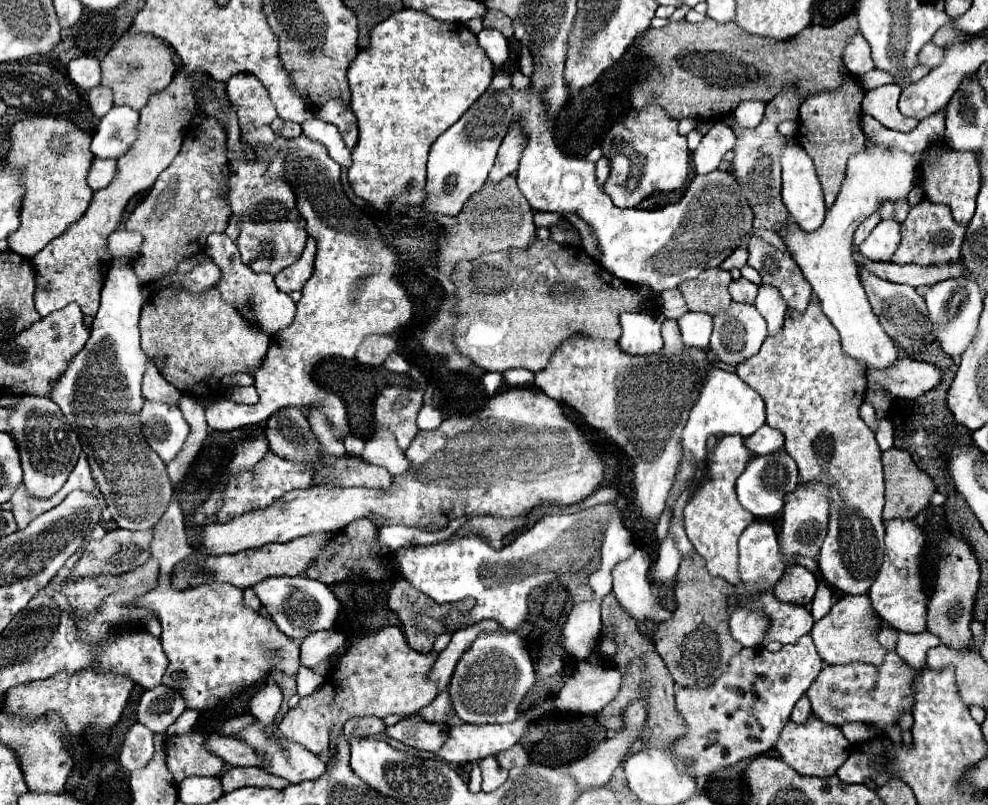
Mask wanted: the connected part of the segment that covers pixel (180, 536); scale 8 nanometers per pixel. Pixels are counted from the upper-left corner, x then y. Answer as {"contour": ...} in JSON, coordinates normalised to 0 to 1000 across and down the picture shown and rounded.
{"contour":[[[180,622],[172,625],[164,645],[156,652],[156,670],[152,677],[152,687],[162,699],[162,709],[166,704],[166,714],[174,712],[176,702],[184,694],[192,692],[196,684],[188,672],[188,647]]]}

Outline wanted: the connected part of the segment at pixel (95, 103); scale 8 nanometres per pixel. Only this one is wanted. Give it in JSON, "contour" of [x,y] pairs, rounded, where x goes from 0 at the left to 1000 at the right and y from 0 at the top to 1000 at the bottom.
{"contour":[[[99,106],[99,108],[95,108],[95,111],[89,116],[89,128],[91,128],[91,133],[93,133],[93,140],[95,140],[99,148],[103,148],[103,145],[115,133],[115,128],[113,128],[113,113],[111,113],[109,108]]]}

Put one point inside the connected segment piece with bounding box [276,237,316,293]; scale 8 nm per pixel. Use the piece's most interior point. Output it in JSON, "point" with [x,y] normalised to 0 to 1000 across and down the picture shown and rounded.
{"point":[296,345]}

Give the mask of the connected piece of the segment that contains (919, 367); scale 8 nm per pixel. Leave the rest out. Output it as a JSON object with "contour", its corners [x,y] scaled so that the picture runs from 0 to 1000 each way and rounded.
{"contour":[[[913,443],[909,448],[909,461],[901,461],[901,466],[893,466],[893,461],[879,461],[877,471],[895,478],[901,488],[911,496],[927,496],[941,483],[945,483],[953,473],[955,463],[937,448],[927,448],[921,443]]]}

